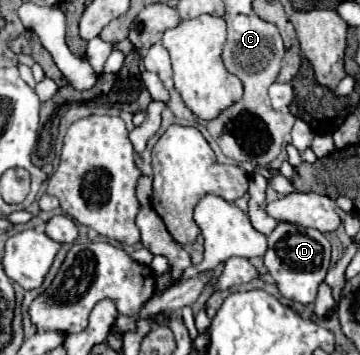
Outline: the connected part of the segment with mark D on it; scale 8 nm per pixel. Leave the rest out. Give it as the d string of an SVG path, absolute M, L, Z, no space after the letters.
M279 221L275 231L267 235L269 249L265 253L265 267L273 275L283 297L295 303L311 303L317 297L317 287L323 283L329 263L331 263L331 245L323 233L317 229L305 229L287 221Z

